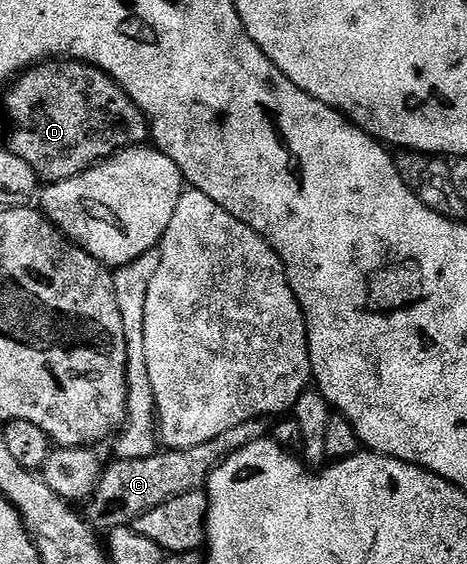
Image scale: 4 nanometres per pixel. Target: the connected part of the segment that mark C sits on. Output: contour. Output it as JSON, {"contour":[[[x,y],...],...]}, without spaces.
{"contour":[[[266,417],[245,420],[245,424],[237,424],[229,428],[226,432],[221,432],[221,436],[213,436],[205,444],[197,444],[194,448],[185,448],[184,450],[160,449],[153,456],[142,458],[141,460],[129,460],[128,458],[119,458],[115,463],[108,465],[100,476],[99,482],[95,485],[95,490],[90,498],[86,499],[85,517],[89,525],[95,527],[99,532],[110,532],[116,530],[119,526],[130,526],[142,516],[146,510],[157,508],[170,498],[181,496],[185,492],[194,490],[203,490],[207,485],[207,479],[218,468],[219,465],[230,455],[235,454],[241,448],[256,442],[259,438],[266,438],[269,434],[269,422]]]}

